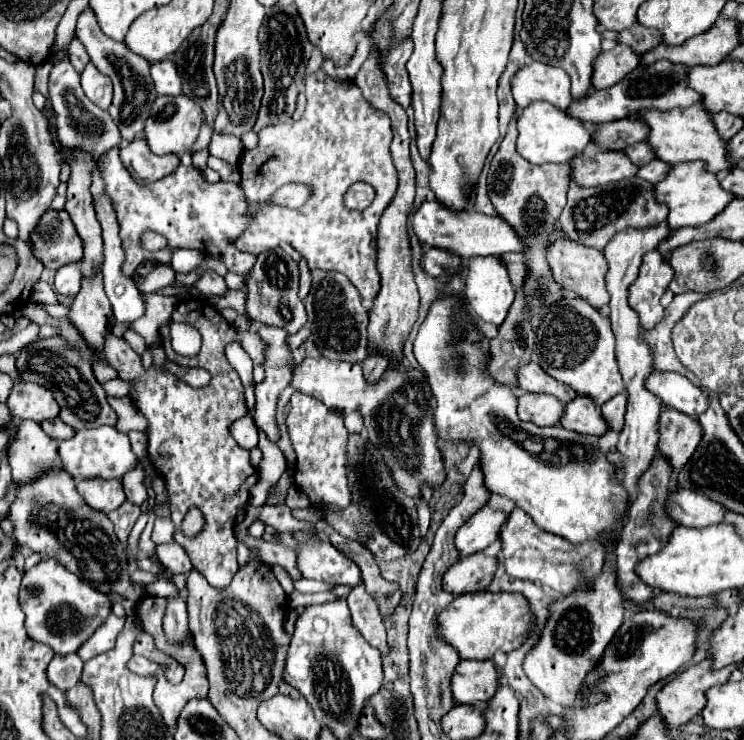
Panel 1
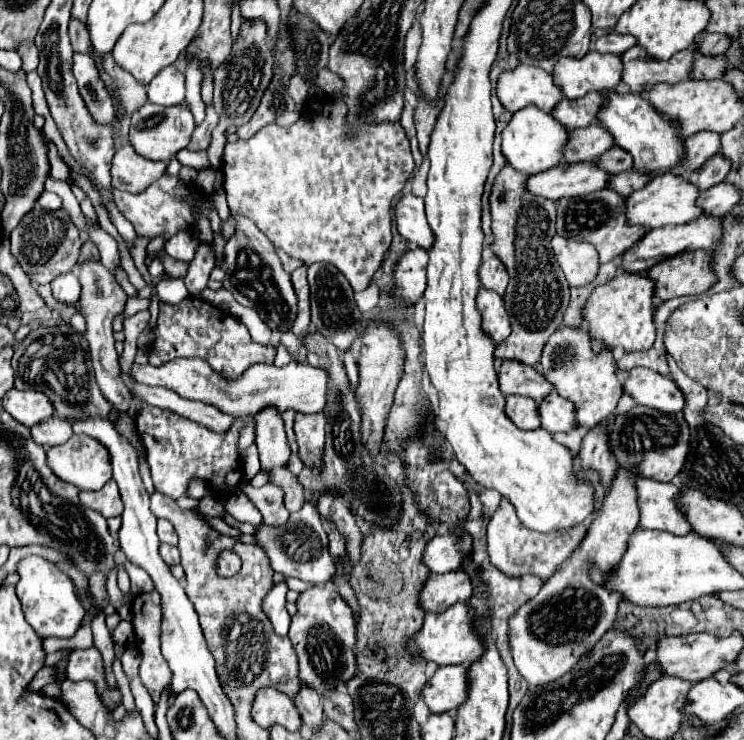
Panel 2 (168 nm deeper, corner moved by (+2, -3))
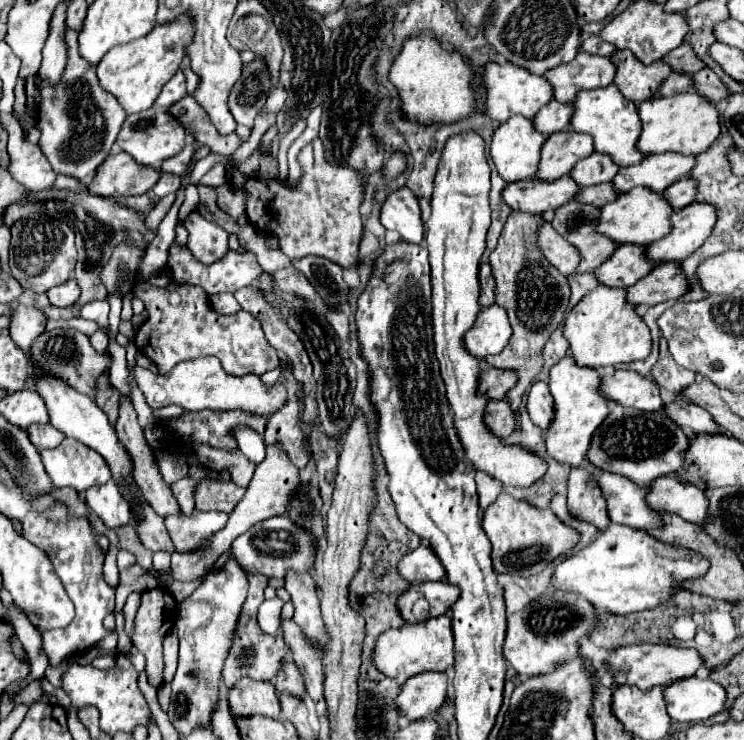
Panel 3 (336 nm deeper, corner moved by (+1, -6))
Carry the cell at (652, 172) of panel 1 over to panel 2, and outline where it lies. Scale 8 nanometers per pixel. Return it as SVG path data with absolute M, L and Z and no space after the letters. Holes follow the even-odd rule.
M626 171L626 173L616 173L610 175L608 179L608 189L614 189L616 193L622 193L622 197L626 197L628 193L642 189L648 183L650 177L646 177L644 173L638 171Z

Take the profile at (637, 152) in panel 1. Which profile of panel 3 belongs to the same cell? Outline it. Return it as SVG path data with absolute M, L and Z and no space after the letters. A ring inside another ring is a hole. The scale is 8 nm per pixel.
M593 152L585 160L577 162L569 174L577 184L587 188L587 186L595 186L601 182L611 182L617 172L619 172L619 166L613 162L611 156Z

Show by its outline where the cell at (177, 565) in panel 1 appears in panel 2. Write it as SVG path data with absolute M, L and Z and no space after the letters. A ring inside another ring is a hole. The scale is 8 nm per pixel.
M162 543L162 545L160 545L160 557L162 557L168 565L180 563L180 553L178 553L178 547L174 547L174 545Z

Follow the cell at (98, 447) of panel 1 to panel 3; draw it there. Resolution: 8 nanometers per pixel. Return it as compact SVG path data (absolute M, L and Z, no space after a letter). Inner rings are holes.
M65 438L53 450L43 450L41 458L57 488L71 486L77 492L83 492L91 486L105 484L111 478L111 470L103 456L73 438Z

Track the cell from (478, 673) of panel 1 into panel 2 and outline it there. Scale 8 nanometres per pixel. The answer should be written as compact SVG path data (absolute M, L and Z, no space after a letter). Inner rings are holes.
M462 665L438 667L422 689L424 703L432 713L458 709L460 703L466 699L466 693L466 667Z

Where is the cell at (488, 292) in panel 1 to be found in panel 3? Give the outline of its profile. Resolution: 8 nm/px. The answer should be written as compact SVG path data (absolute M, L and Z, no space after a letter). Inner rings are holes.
M493 304L489 308L483 308L477 316L475 326L471 332L467 332L465 346L473 356L487 358L491 354L499 354L511 338L511 326L507 320L507 312Z

